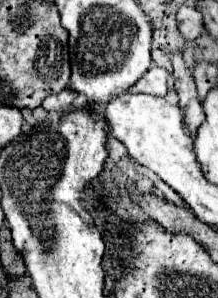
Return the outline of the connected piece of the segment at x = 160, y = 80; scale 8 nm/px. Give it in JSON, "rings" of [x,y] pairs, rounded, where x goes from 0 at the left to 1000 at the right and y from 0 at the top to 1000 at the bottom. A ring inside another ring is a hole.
{"rings":[[[697,225],[587,305],[596,312],[679,312],[679,319],[752,326],[771,312],[771,238],[743,232],[743,225]]]}

